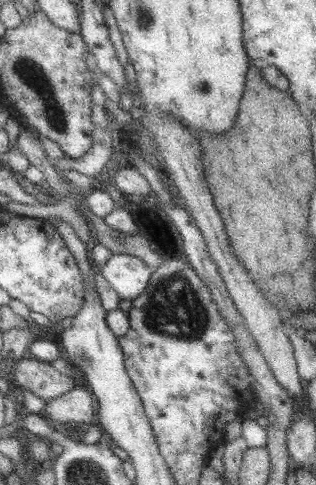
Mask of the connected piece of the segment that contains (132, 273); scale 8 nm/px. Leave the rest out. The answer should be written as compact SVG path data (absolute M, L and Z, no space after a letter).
M113 254L100 270L118 297L132 302L144 292L153 271L143 260L128 254Z

